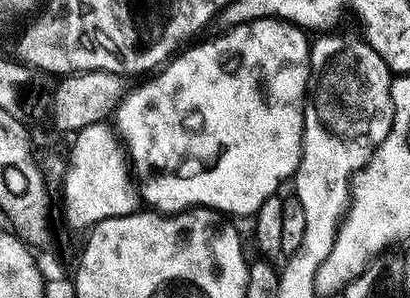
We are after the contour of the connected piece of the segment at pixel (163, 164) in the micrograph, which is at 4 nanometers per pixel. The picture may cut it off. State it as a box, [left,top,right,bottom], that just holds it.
[116,20,310,217]

